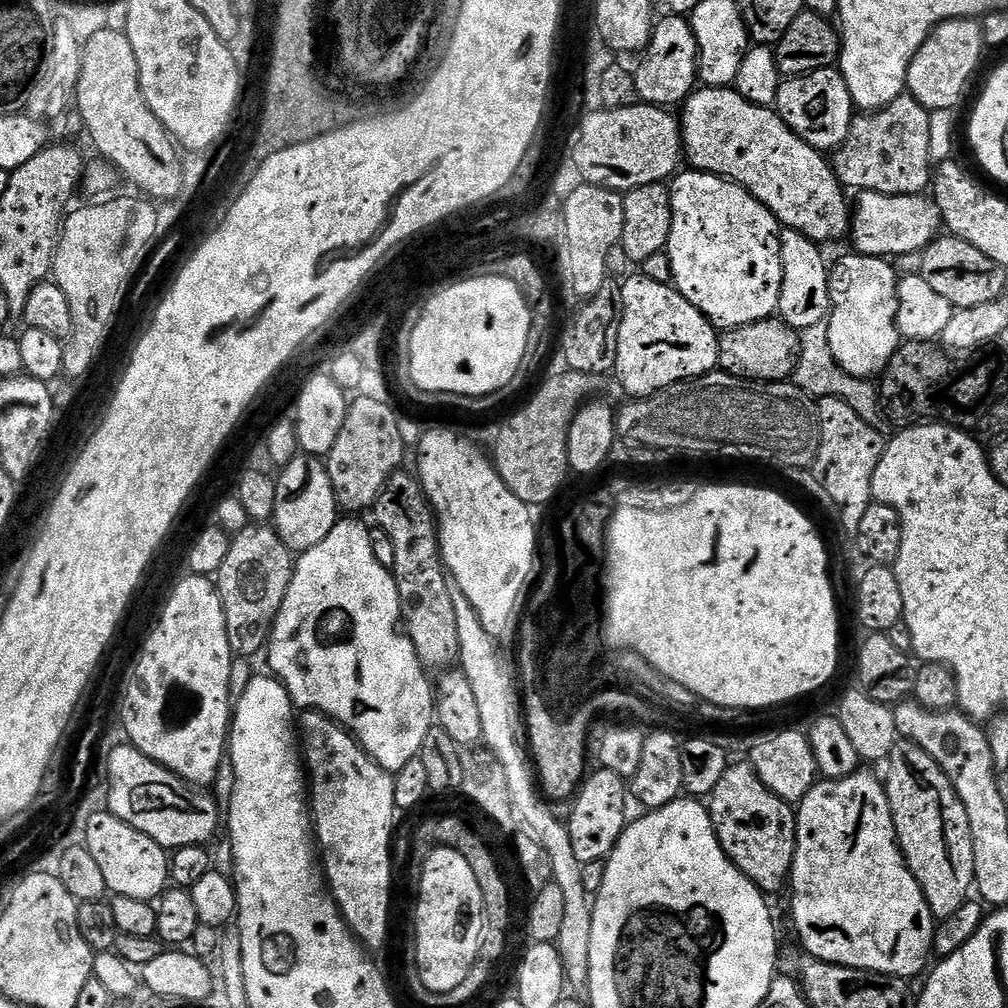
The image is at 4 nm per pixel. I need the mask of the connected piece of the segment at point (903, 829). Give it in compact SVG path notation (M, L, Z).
M897 742L890 750L886 767L882 783L890 802L900 853L914 874L933 917L937 921L950 918L950 914L973 895L976 883L974 842L970 838L966 806L962 806L950 778L946 778L938 762L916 744Z

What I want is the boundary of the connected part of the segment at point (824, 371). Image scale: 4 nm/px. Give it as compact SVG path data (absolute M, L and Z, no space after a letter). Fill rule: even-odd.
M823 323L818 326L806 327L801 329L799 333L799 360L798 366L795 367L795 370L791 374L791 383L803 392L804 395L816 400L822 397L840 398L884 439L891 439L894 434L894 426L883 412L879 399L879 391L874 389L869 381L854 379L852 375L846 375L845 372L838 367L830 351L829 330L827 325Z

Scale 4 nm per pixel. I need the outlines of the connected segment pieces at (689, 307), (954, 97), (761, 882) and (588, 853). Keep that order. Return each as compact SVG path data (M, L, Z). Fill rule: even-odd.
M632 274L620 284L620 329L614 377L625 397L653 396L663 388L696 380L717 371L720 336L717 329L672 284Z
M965 18L942 22L930 34L930 38L926 38L918 54L914 54L914 62L910 62L907 95L927 108L929 113L958 109L960 99L980 64L980 55L983 52L986 52L986 45L979 19Z
M732 762L722 774L722 778L719 778L718 784L714 786L706 807L712 816L712 825L718 842L726 855L732 859L733 866L745 878L756 883L756 887L765 894L780 892L783 888L785 891L792 875L792 858L796 849L796 814L793 805L775 796L758 778L751 763Z
M600 768L589 775L581 784L579 792L571 801L566 823L570 834L570 843L574 846L574 858L580 864L607 861L618 838L624 833L630 816L624 813L624 796L626 800L626 780L618 774L610 774L610 770Z

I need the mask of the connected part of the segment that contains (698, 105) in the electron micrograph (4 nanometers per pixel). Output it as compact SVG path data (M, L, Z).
M700 86L684 101L679 113L680 138L682 152L693 169L698 172L709 172L723 176L740 184L751 196L758 198L776 215L784 228L801 232L806 238L817 242L840 240L850 232L850 200L847 200L846 189L832 170L825 153L798 138L782 122L782 118L772 108L760 108L752 104L735 87L710 88Z

